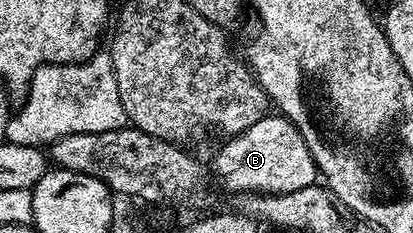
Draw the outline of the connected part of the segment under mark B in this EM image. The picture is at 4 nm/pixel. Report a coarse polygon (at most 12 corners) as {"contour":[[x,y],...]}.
{"contour":[[287,117],[233,134],[212,173],[233,195],[300,191],[319,180]]}

